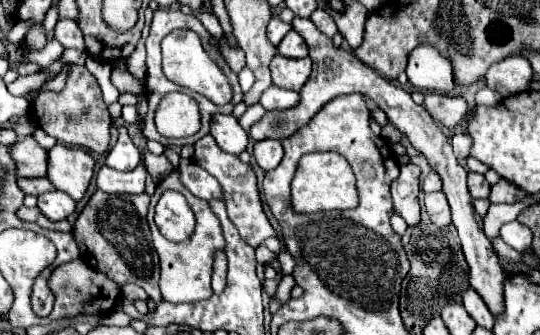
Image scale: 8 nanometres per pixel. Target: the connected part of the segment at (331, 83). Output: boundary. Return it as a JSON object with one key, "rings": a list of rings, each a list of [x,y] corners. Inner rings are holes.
{"rings":[[[296,16],[294,22],[292,22],[292,28],[298,30],[298,34],[308,44],[310,58],[312,58],[310,80],[300,90],[302,100],[300,100],[300,104],[296,108],[266,112],[266,116],[250,128],[250,136],[254,140],[266,140],[266,138],[284,140],[284,138],[292,136],[298,128],[306,126],[314,118],[314,114],[318,114],[330,100],[334,100],[334,96],[362,94],[366,98],[372,98],[378,104],[378,108],[382,108],[386,112],[386,116],[390,118],[390,124],[394,124],[402,134],[406,134],[410,144],[428,158],[432,170],[436,170],[440,174],[442,184],[444,184],[442,192],[446,194],[448,204],[452,208],[452,224],[456,226],[456,230],[460,234],[462,250],[464,250],[466,262],[470,266],[470,286],[484,298],[490,312],[496,316],[502,310],[504,270],[500,268],[498,258],[494,254],[494,248],[492,248],[490,240],[486,238],[486,234],[482,230],[482,218],[472,208],[472,196],[470,196],[468,186],[466,186],[466,170],[458,164],[458,160],[456,160],[456,156],[454,156],[454,152],[450,148],[450,142],[448,142],[446,134],[442,132],[442,128],[434,122],[434,118],[426,112],[424,106],[414,104],[414,100],[410,98],[410,94],[406,90],[390,84],[386,78],[376,74],[370,66],[360,62],[354,54],[350,54],[350,52],[346,52],[342,48],[334,48],[332,40],[322,36],[322,32],[312,24],[312,20]]]}

